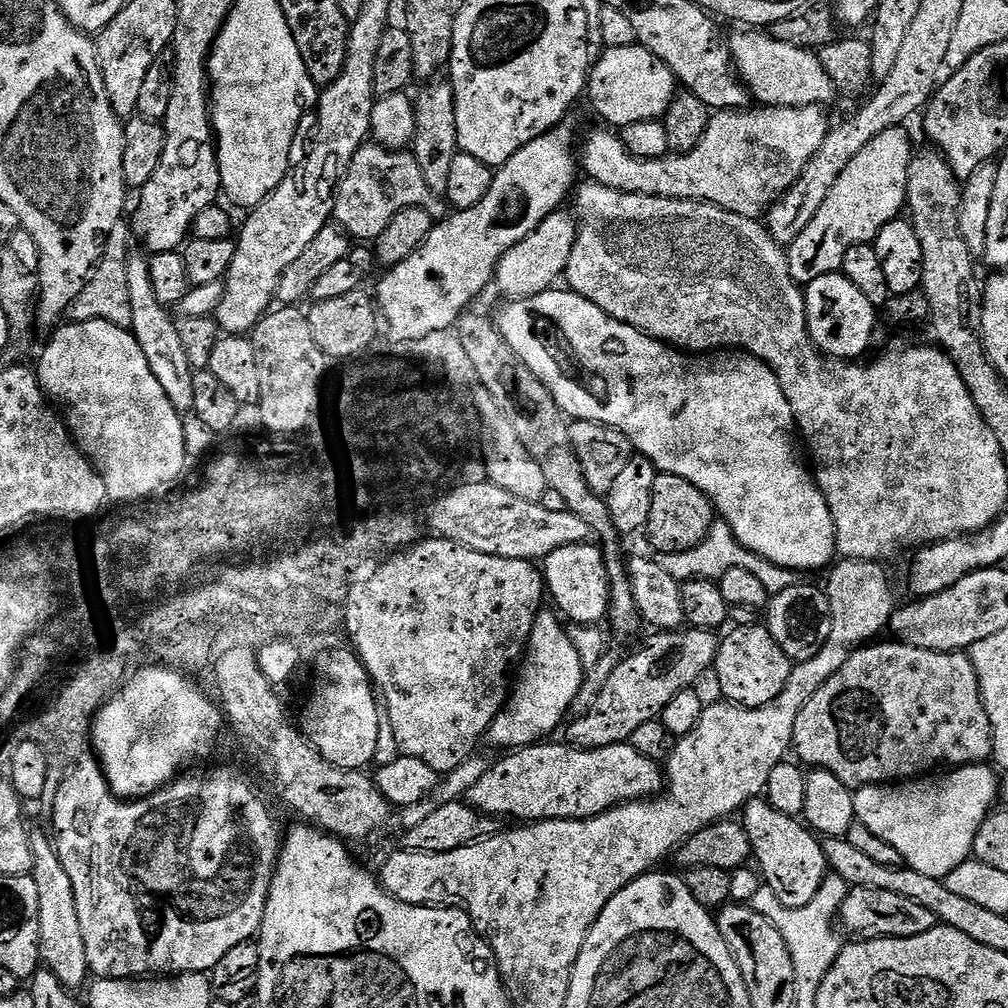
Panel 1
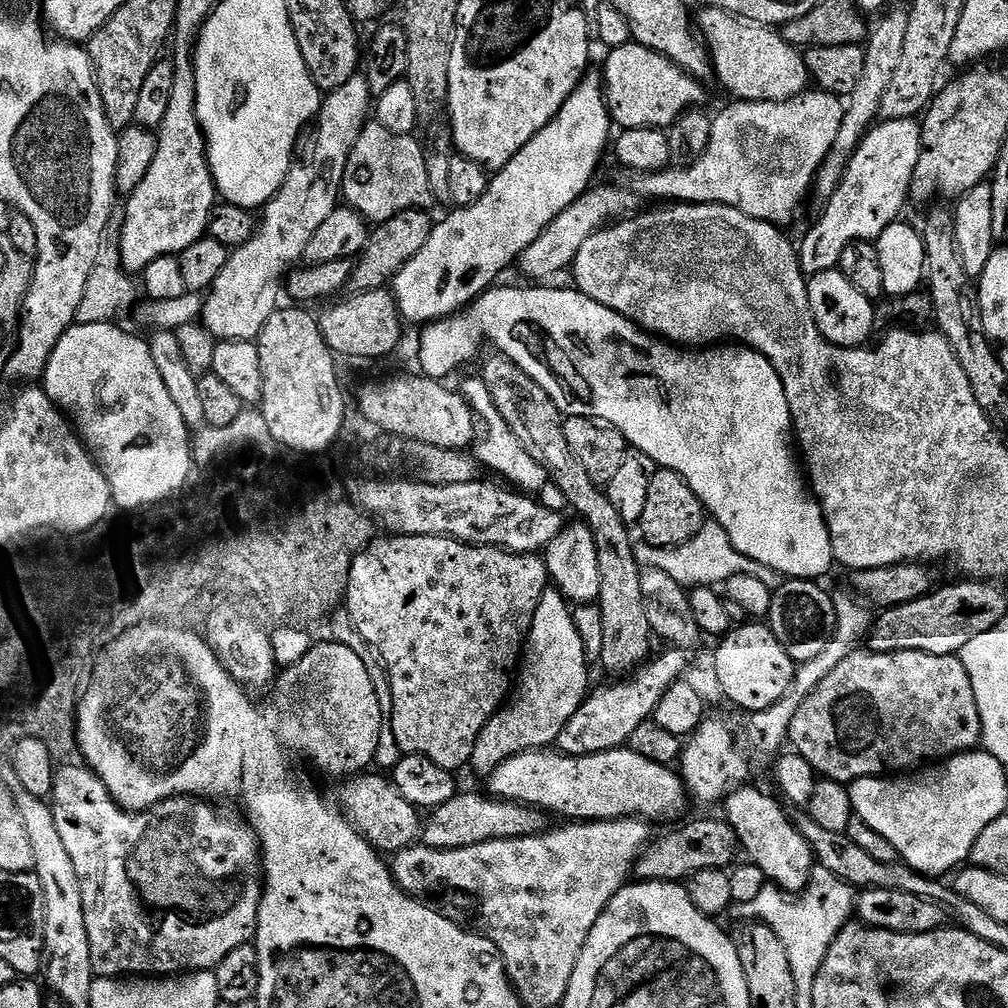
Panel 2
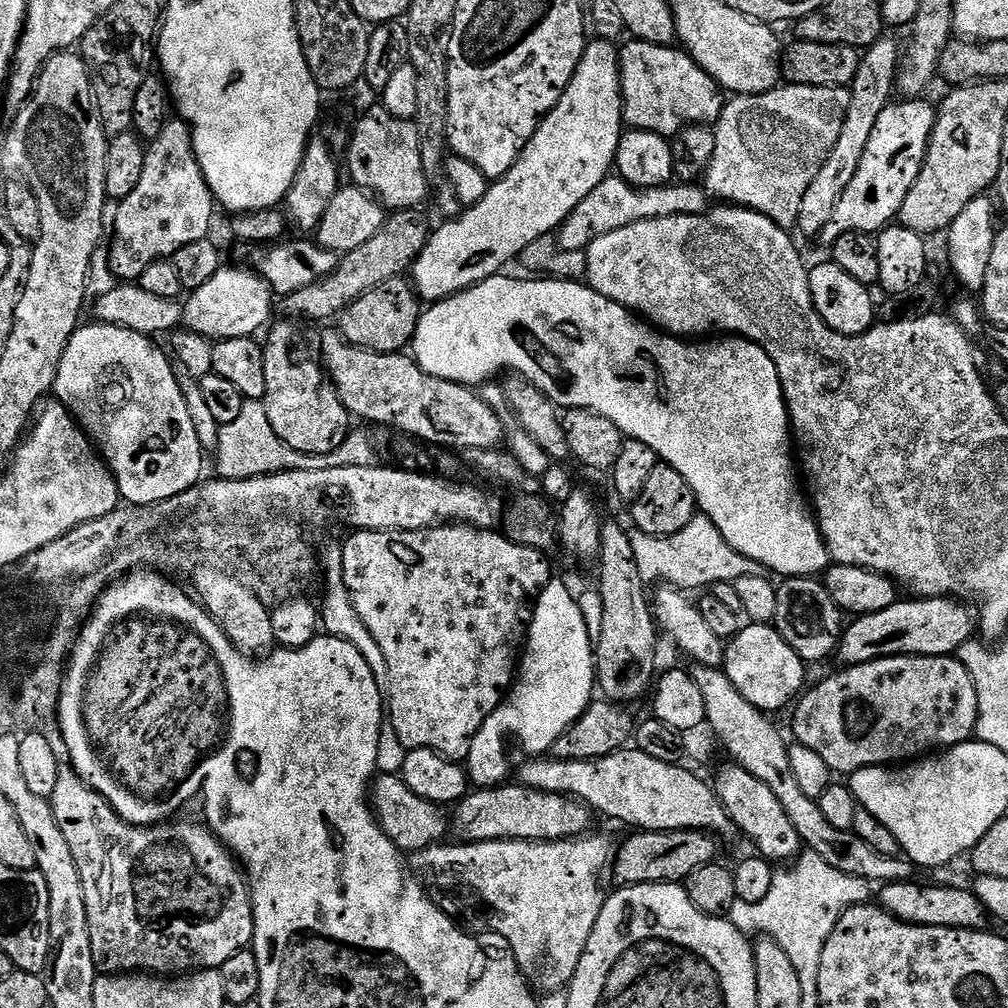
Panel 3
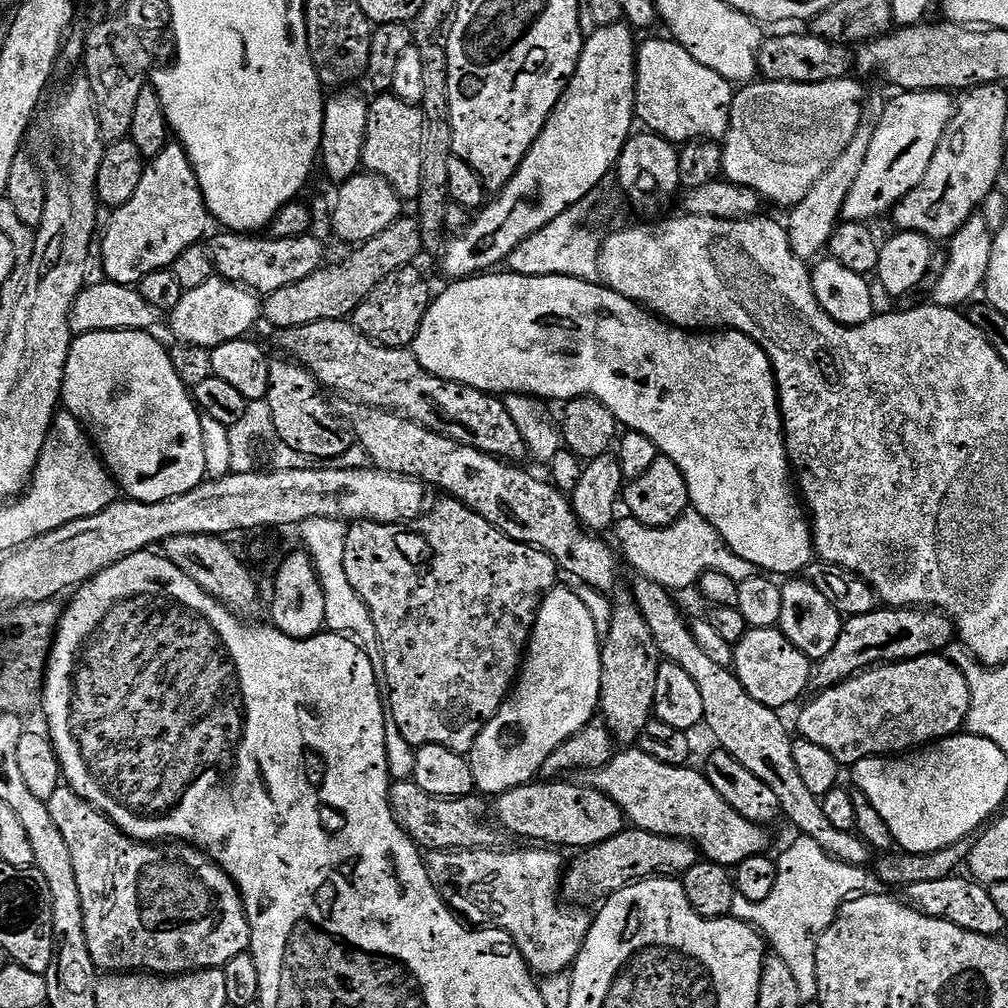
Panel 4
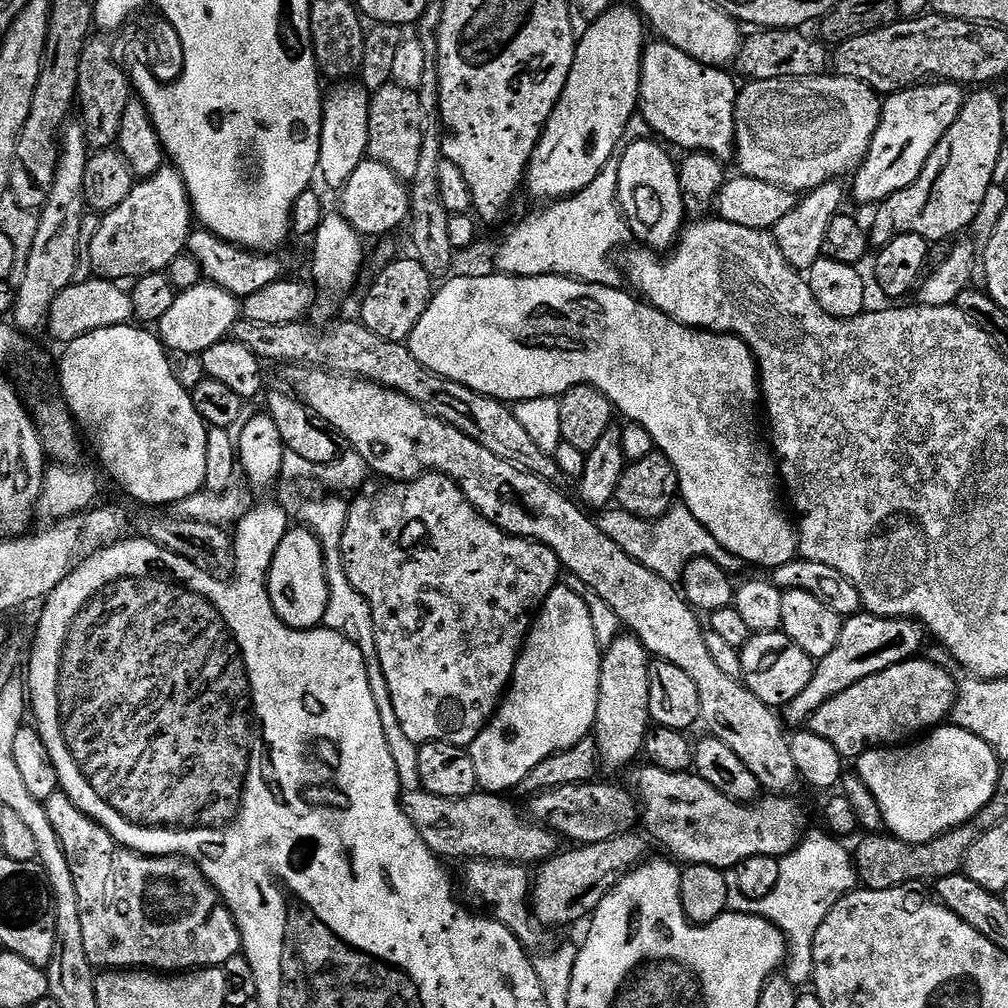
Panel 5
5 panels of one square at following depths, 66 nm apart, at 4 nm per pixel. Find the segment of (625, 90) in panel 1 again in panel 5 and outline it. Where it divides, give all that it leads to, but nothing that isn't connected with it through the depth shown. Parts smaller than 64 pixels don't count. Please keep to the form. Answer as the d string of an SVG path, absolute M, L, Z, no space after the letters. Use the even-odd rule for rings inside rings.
M649 43L644 49L644 61L640 67L639 115L644 115L645 122L657 132L655 135L661 141L677 144L683 150L712 146L708 144L731 145L738 88L732 85L730 77L720 72L723 71L709 70L672 44Z

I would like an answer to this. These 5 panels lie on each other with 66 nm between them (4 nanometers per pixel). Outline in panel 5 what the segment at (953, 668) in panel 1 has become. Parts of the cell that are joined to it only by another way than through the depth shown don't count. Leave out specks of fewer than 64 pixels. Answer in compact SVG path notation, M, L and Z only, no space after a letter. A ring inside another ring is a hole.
M922 659L892 665L830 698L810 717L811 732L832 743L844 758L860 758L873 748L899 746L943 725L956 707L956 682L947 667Z

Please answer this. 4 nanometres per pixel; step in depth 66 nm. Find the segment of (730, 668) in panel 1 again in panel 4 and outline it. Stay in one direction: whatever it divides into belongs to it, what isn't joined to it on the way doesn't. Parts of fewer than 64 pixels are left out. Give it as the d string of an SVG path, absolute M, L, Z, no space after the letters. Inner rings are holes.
M779 627L754 628L745 631L743 638L734 645L734 671L754 702L767 708L784 710L804 691L809 691L814 664L780 633Z

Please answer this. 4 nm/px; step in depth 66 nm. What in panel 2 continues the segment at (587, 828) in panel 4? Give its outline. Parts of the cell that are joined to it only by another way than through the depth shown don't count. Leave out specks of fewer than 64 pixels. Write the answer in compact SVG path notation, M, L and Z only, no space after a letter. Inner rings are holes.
M457 791L450 802L431 809L422 824L423 847L434 850L458 850L466 846L478 846L491 840L509 840L523 836L539 836L549 831L549 813L530 804L519 804L513 800L499 800L497 796L480 792Z

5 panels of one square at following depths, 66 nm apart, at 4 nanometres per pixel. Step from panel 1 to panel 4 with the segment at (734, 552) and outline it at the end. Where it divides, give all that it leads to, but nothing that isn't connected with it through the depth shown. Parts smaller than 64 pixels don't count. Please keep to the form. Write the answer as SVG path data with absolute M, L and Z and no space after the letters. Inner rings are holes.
M689 508L679 516L670 526L662 530L662 546L653 544L655 529L638 523L629 516L617 519L612 528L620 546L621 555L638 572L643 579L654 581L671 592L678 592L684 588L699 583L700 577L706 573L720 573L736 583L748 581L759 575L759 569L753 563L739 558L728 547L724 540L696 509Z

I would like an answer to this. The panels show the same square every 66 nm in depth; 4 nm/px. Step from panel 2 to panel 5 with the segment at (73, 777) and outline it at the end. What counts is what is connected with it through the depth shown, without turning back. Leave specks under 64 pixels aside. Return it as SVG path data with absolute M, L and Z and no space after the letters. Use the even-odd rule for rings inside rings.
M63 790L43 801L43 806L74 876L84 949L93 969L110 970L114 964L120 964L124 970L212 970L241 951L240 929L232 913L224 906L216 908L217 893L195 867L183 868L180 865L183 863L176 858L156 858L152 864L144 864L147 856L118 845L106 829L85 816ZM148 876L160 882L166 882L171 876L181 880L185 884L183 895L188 900L188 908L192 908L192 920L180 920L180 924L148 924L148 920L144 920L144 908L140 908L140 896L144 896L144 880L148 880Z

